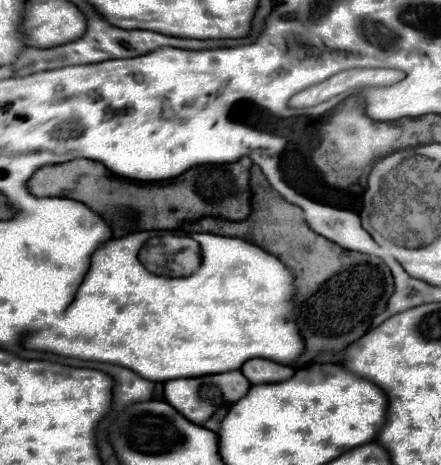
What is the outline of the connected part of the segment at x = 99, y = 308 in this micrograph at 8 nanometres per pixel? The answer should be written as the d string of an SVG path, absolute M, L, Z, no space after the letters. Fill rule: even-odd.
M132 232L132 234L126 234L122 238L112 238L104 248L100 248L100 252L96 252L96 256L92 256L90 270L88 270L86 278L76 290L76 296L74 296L74 302L70 304L70 308L66 308L60 314L60 318L54 322L56 326L28 334L26 340L24 340L24 346L32 348L32 350L52 352L52 354L58 354L58 356L68 356L68 358L118 364L118 366L134 370L136 374L140 374L146 380L152 380L152 382L168 382L168 380L174 380L174 378L196 378L196 376L208 376L208 374L222 374L222 372L230 372L230 370L240 370L242 364L252 360L252 358L276 360L278 364L288 364L290 366L292 362L296 362L302 356L304 340L298 332L294 302L292 302L294 292L296 292L294 276L280 258L272 256L270 252L266 252L260 246L256 246L248 240L242 240L242 238L226 238L226 236L216 236L216 234L198 234L198 244L204 244L204 262L200 264L200 268L194 274L190 274L188 278L164 278L164 276L156 276L156 274L148 272L138 260L138 252L140 252L140 248L146 240L148 240L148 232Z

